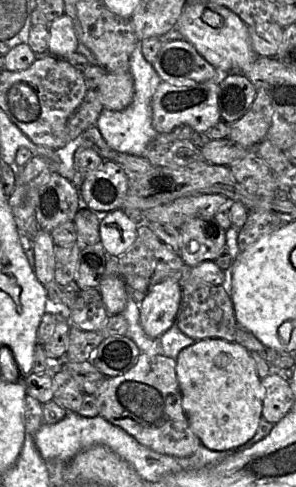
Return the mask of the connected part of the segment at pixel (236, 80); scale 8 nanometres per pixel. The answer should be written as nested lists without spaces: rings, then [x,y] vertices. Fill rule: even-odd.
[[[240,72],[222,73],[219,78],[218,107],[223,121],[231,124],[245,115],[256,97],[256,88]]]

